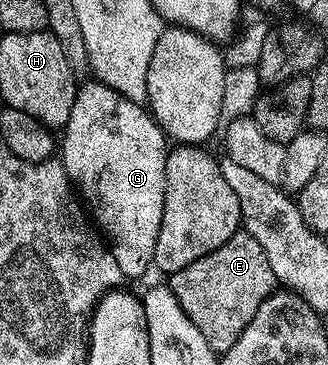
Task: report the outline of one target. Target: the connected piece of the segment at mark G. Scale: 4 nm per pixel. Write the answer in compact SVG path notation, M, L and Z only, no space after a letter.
M90 79L75 92L72 115L62 135L62 165L80 190L93 224L104 234L123 278L151 272L166 190L168 149L158 145L164 141L161 127L143 106L101 81Z

